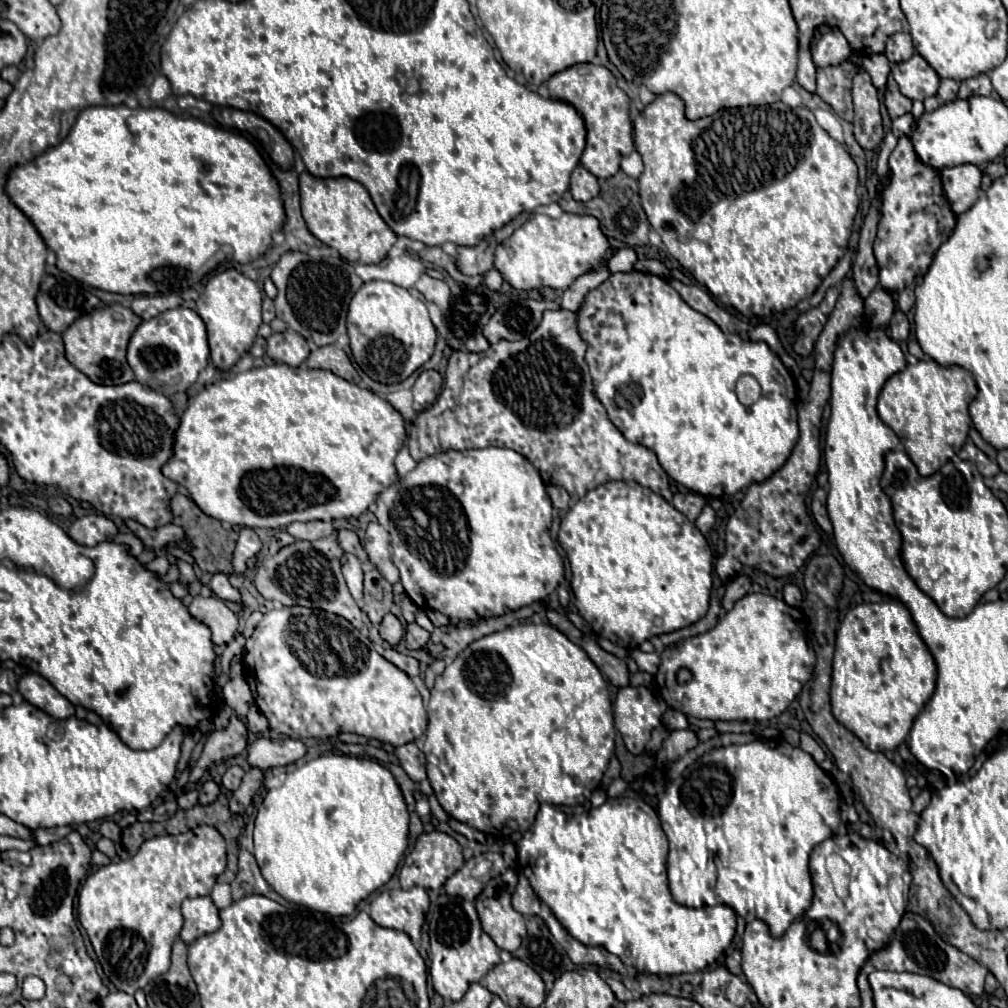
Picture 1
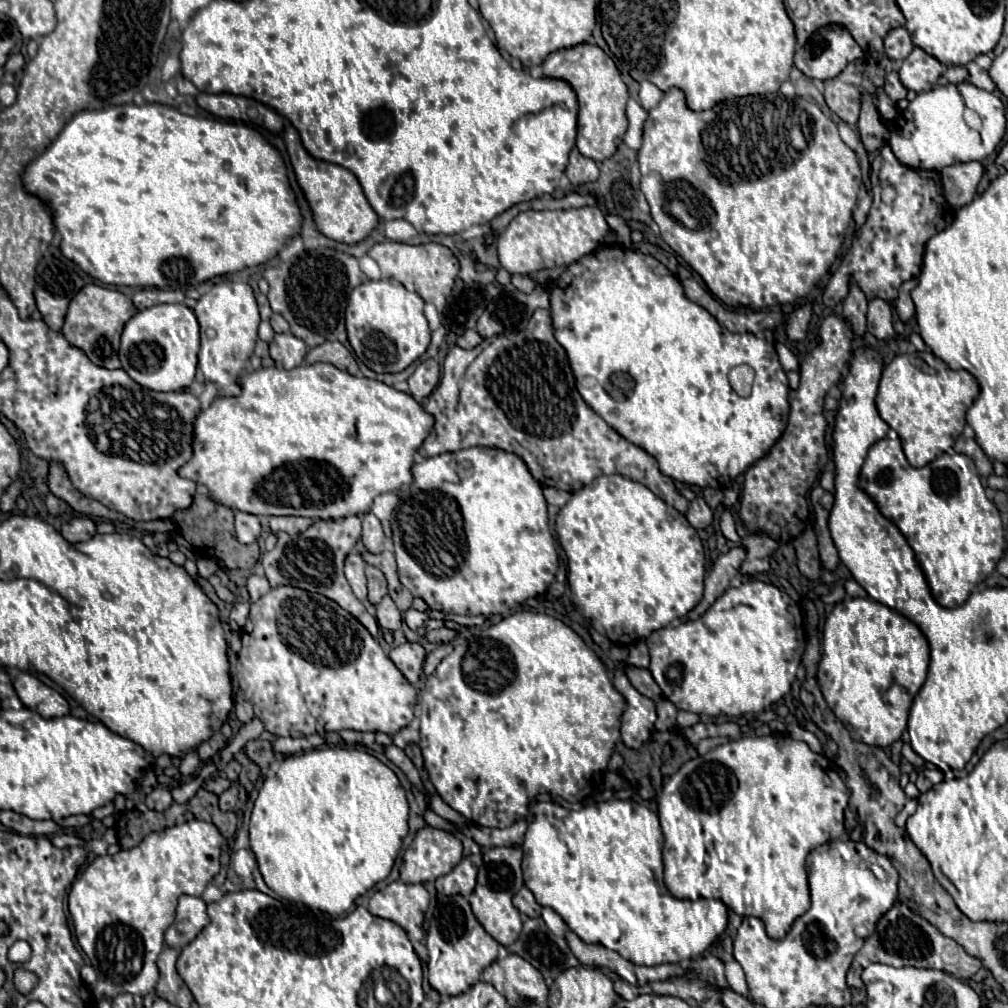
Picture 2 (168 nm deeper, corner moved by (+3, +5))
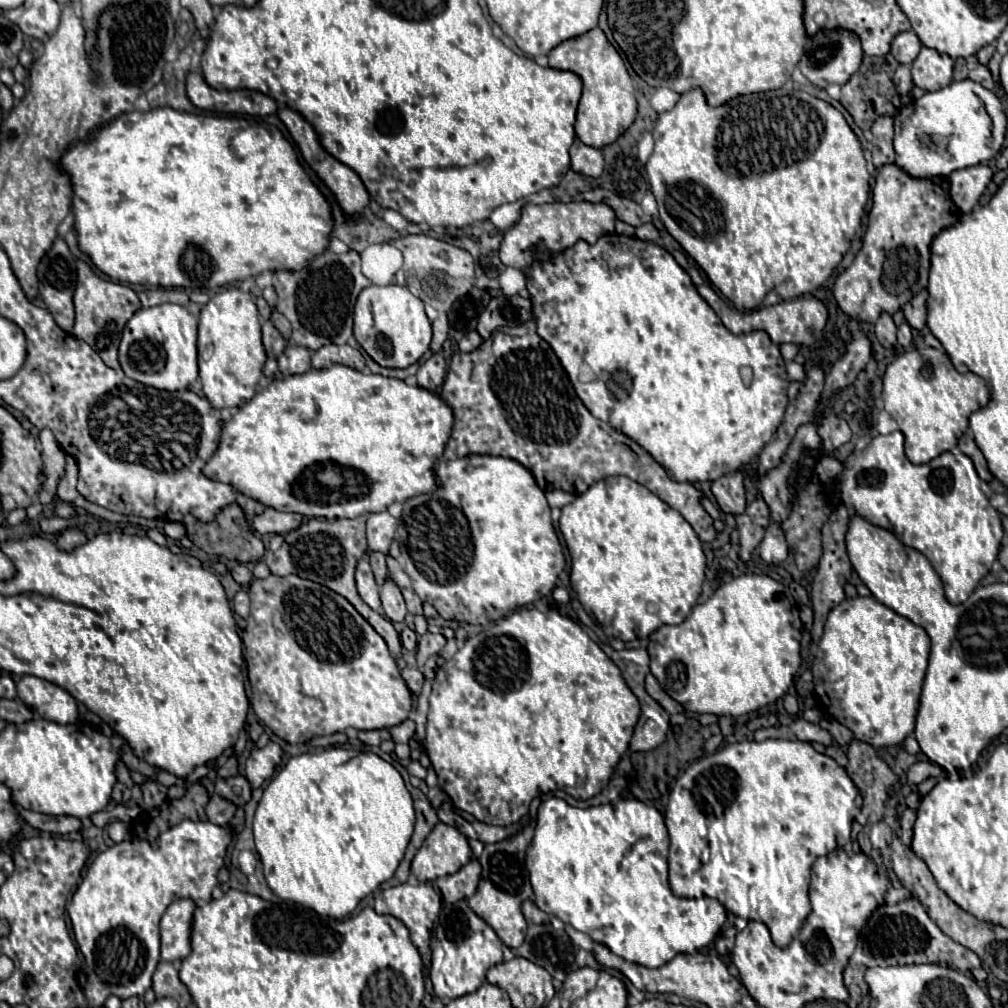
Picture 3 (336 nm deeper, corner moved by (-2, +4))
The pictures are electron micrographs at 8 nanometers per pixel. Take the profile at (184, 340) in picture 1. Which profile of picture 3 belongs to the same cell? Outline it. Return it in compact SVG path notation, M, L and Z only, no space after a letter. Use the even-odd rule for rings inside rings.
M159 304L141 308L125 324L119 344L119 364L123 372L159 390L183 390L191 386L197 376L197 318L179 304Z

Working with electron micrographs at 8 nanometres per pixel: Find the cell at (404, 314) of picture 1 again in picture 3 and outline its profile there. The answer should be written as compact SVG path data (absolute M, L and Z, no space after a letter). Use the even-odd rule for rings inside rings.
M367 286L355 304L355 338L361 348L385 368L407 368L415 364L429 348L431 322L423 310L423 302L405 286Z

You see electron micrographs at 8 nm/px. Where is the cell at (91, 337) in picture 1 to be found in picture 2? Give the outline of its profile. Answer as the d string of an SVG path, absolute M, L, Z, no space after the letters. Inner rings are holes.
M86 285L68 307L68 315L62 327L62 335L68 339L72 347L78 347L86 353L86 357L100 367L106 369L120 369L118 349L120 349L120 335L130 317L134 317L138 311L132 305L132 301L122 295L120 291L110 291L100 285Z

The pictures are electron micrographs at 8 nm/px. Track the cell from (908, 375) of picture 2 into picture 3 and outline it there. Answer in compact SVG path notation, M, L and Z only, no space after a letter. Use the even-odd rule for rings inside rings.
M923 348L901 354L883 376L883 404L905 436L905 454L913 464L927 464L941 452L953 450L967 428L971 412L989 402L987 382L973 374L959 374L945 350Z

